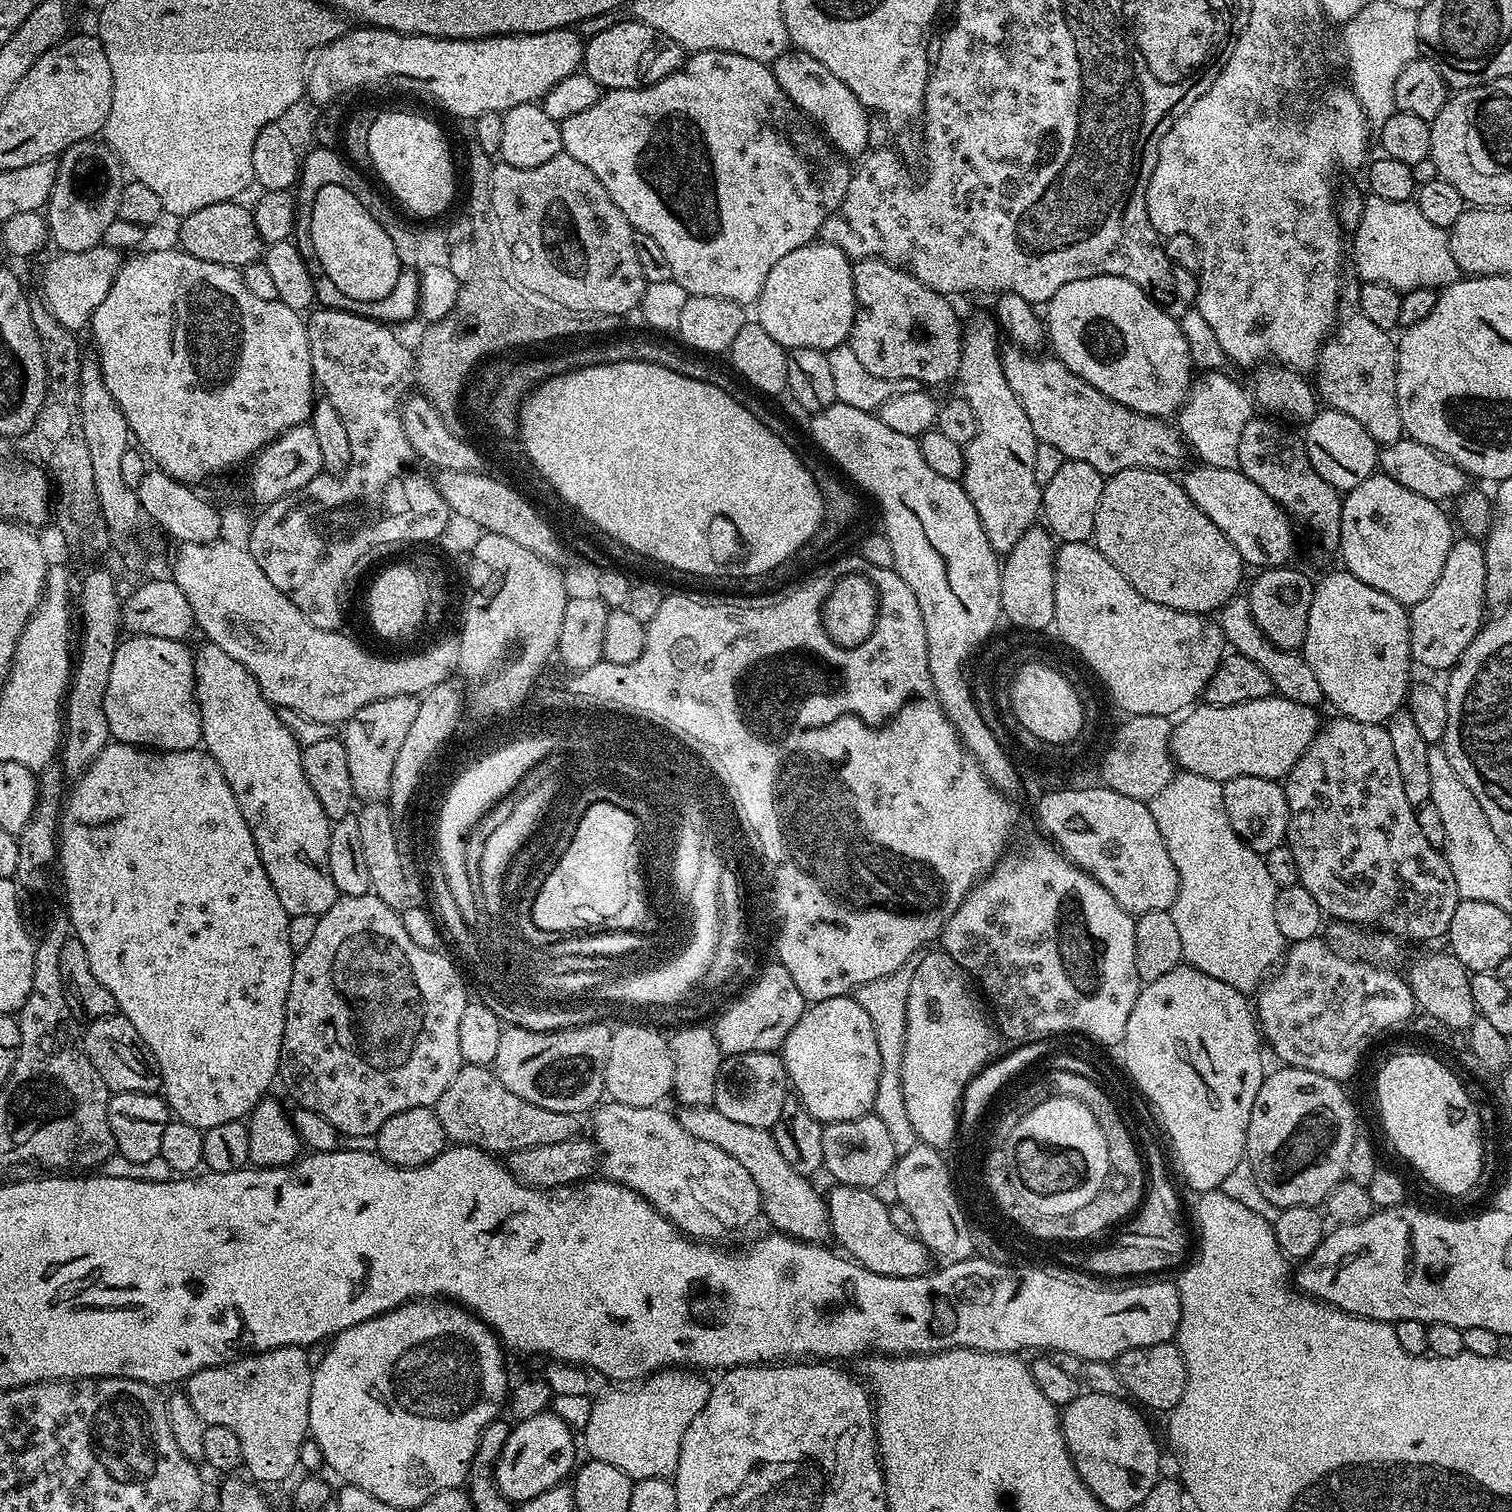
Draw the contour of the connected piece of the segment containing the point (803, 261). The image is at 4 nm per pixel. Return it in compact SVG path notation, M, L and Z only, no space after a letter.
M813 242L803 244L798 250L790 250L790 254L786 254L786 258L781 258L774 265L774 270L770 270L770 274L766 274L766 282L762 286L762 294L757 298L754 311L755 323L762 326L762 330L766 330L766 334L770 334L770 338L774 338L774 342L778 342L785 350L794 348L813 348L819 352L829 352L832 348L837 348L839 344L845 343L851 337L852 323L856 317L856 295L854 294L854 278L852 277L853 261L842 250L838 250L838 246L826 244L823 242Z

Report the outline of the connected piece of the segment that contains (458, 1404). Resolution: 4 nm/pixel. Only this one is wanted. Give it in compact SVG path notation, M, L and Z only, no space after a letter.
M417 1298L400 1305L399 1308L391 1308L388 1312L383 1312L381 1316L370 1318L358 1326L350 1326L342 1330L337 1336L331 1337L328 1346L320 1364L318 1360L312 1373L308 1431L311 1439L313 1441L316 1439L325 1462L341 1476L341 1481L344 1484L358 1486L358 1490L366 1490L366 1494L374 1494L374 1498L387 1502L389 1506L394 1506L397 1510L404 1510L404 1508L415 1510L434 1494L445 1492L447 1488L460 1488L467 1481L468 1470L478 1450L482 1430L486 1430L490 1421L501 1415L506 1404L506 1397L510 1392L508 1372L504 1369L506 1352L499 1336L479 1316L455 1302L429 1302L427 1299Z

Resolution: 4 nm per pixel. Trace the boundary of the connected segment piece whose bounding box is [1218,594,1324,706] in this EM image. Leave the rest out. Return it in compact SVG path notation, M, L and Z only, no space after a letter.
M1237 594L1231 600L1227 600L1223 608L1219 609L1218 623L1231 651L1237 656L1250 658L1250 662L1258 662L1258 666L1262 666L1262 670L1270 674L1273 689L1284 699L1313 706L1319 705L1324 700L1322 686L1318 686L1318 678L1314 678L1314 670L1310 670L1303 655L1299 651L1283 652L1281 648L1276 648L1270 641L1265 640L1264 635L1256 629L1247 595Z

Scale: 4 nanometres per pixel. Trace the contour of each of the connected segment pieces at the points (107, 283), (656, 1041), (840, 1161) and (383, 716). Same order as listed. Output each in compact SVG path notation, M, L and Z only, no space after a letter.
M103 242L90 250L60 252L44 268L40 276L42 302L70 330L79 333L79 328L89 327L92 311L102 306L102 298L110 290L122 263L122 253L117 248L108 248Z
M624 1024L613 1031L610 1038L610 1050L606 1054L604 1071L604 1091L615 1103L626 1106L655 1108L672 1092L674 1082L674 1058L667 1035L663 1036L656 1028L647 1028L644 1024Z
M875 1114L825 1124L822 1134L822 1158L823 1171L829 1172L836 1179L837 1185L848 1184L852 1188L869 1190L879 1189L879 1184L891 1177L898 1159L890 1133L886 1131L882 1118Z
M390 696L362 706L343 725L342 739L346 746L346 759L350 766L350 782L354 782L357 797L364 802L380 802L388 796L390 774L394 774L394 758L398 758L398 749L414 723L414 714L418 714L419 699L415 696Z

